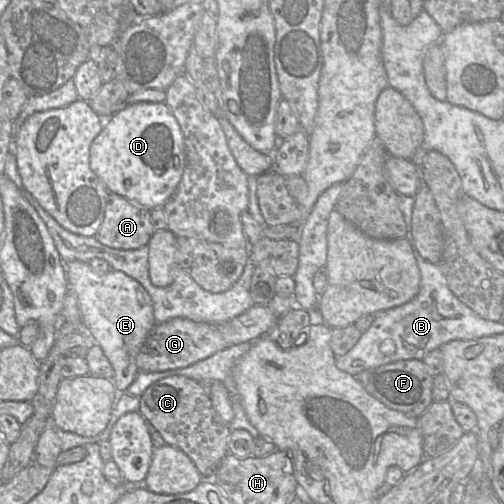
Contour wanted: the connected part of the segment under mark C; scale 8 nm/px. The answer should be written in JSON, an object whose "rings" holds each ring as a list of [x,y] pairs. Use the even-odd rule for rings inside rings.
{"rings":[[[181,375],[162,378],[150,385],[140,396],[139,412],[159,432],[166,444],[182,450],[193,461],[203,479],[213,479],[221,460],[229,453],[231,430],[212,406],[205,385]]]}

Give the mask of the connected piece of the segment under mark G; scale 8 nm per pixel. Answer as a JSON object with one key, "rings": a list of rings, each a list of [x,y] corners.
{"rings":[[[252,306],[222,324],[194,322],[182,317],[169,319],[153,326],[136,358],[137,367],[139,371],[146,372],[188,367],[226,348],[244,342],[254,342],[274,332],[278,319],[268,306]]]}

